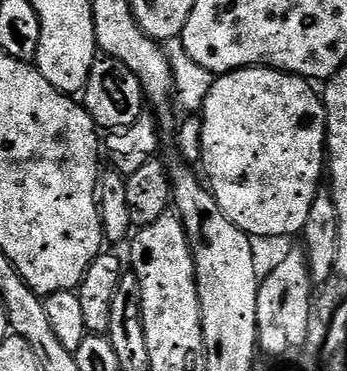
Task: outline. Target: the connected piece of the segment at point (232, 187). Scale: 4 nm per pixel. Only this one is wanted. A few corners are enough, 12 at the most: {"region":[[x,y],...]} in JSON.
{"region":[[264,67],[216,78],[199,162],[250,239],[297,237],[325,103]]}

